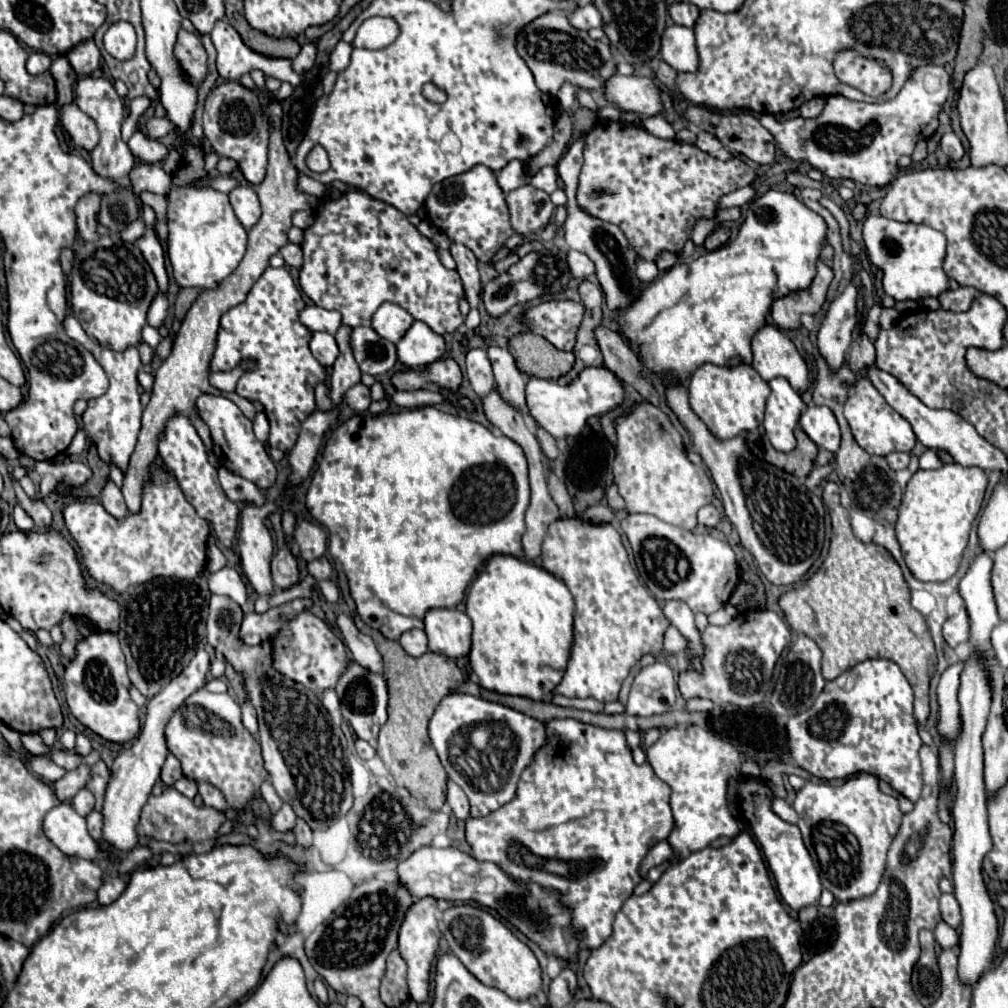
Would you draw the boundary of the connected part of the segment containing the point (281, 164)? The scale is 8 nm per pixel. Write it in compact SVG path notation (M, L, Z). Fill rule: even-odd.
M270 102L270 106L266 108L270 122L272 122L272 134L270 134L270 164L266 170L266 178L256 186L260 204L262 204L262 218L252 226L252 230L248 232L248 252L242 258L240 266L228 276L224 278L218 288L208 288L202 290L200 296L194 300L192 308L188 310L176 338L172 344L172 352L170 356L162 362L162 366L156 370L156 380L154 380L154 390L152 390L152 398L150 404L144 408L144 416L142 416L142 430L138 436L138 444L136 450L130 458L130 466L124 474L124 486L122 486L122 494L128 506L128 512L140 512L140 504L142 504L142 492L144 486L150 484L152 480L152 464L158 458L158 436L164 432L166 422L174 416L186 416L190 418L190 422L194 424L198 436L202 438L204 446L208 451L212 449L212 438L208 434L206 424L202 422L202 418L196 414L196 398L200 394L221 394L222 396L232 400L247 418L256 416L256 408L252 406L252 402L238 396L236 392L220 392L216 388L210 386L208 376L210 376L210 358L212 352L216 348L216 332L220 326L220 316L224 312L228 312L230 308L234 308L236 304L240 304L246 294L250 292L252 284L260 278L260 274L266 270L268 260L272 254L276 254L284 244L286 244L286 234L292 226L290 216L294 212L300 210L316 209L318 207L318 198L316 196L308 196L308 194L300 194L296 190L296 176L298 170L292 166L290 156L282 144L282 134L280 134L280 120L282 120L282 108L278 102Z

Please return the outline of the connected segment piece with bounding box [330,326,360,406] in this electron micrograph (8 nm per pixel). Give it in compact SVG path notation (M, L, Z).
M340 326L340 330L336 332L336 342L340 348L338 360L332 366L332 388L330 388L330 398L334 402L334 406L338 406L338 402L342 400L344 392L354 386L356 382L360 382L360 368L358 362L354 360L352 348L350 348L350 326Z

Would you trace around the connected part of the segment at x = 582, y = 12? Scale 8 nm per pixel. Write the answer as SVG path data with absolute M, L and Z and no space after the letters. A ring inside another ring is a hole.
M588 4L588 6L582 6L582 8L576 8L574 12L566 12L566 18L570 20L570 24L578 30L590 30L590 28L598 28L602 24L602 18L600 18L600 12L596 10L594 4Z

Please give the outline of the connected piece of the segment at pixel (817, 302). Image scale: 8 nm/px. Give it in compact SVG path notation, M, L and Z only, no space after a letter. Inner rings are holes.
M818 262L818 274L808 290L792 292L774 302L774 306L772 306L774 324L780 330L800 328L802 314L818 314L820 312L822 304L826 302L826 292L828 292L830 282L832 282L832 270L824 262Z

